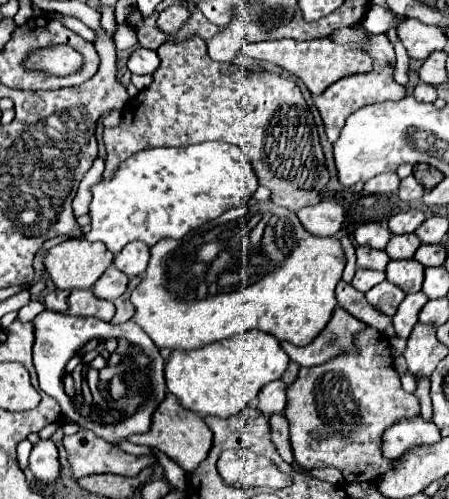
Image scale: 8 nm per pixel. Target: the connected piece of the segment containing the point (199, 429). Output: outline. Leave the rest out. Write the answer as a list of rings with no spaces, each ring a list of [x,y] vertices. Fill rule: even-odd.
[[[167,393],[167,397],[163,399],[163,403],[159,405],[159,409],[153,415],[151,429],[147,433],[143,433],[143,435],[131,435],[129,441],[137,443],[137,445],[147,445],[147,447],[159,449],[161,453],[165,453],[169,459],[173,459],[185,471],[191,473],[191,471],[195,471],[199,467],[201,461],[207,459],[209,449],[213,445],[213,433],[207,429],[205,421],[197,413],[185,411],[177,403],[177,397],[173,397],[171,393]]]

